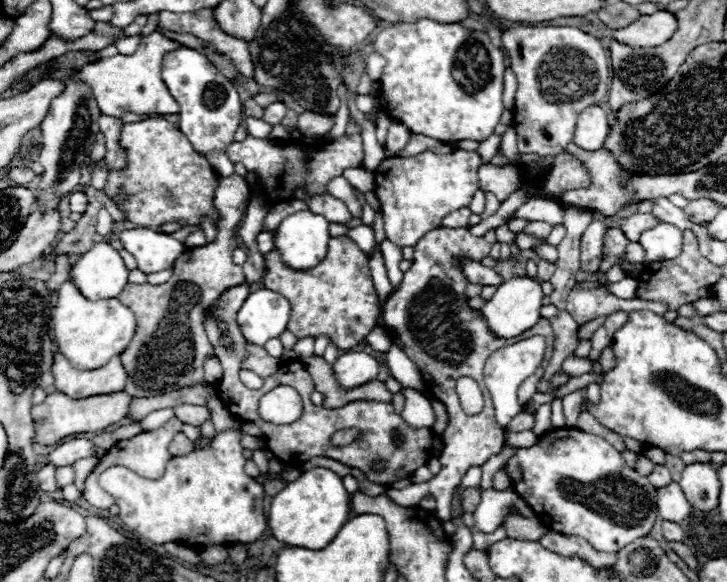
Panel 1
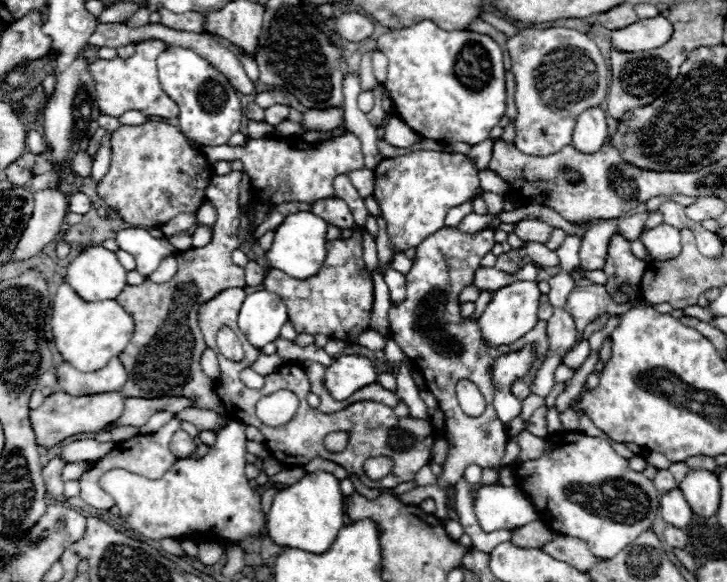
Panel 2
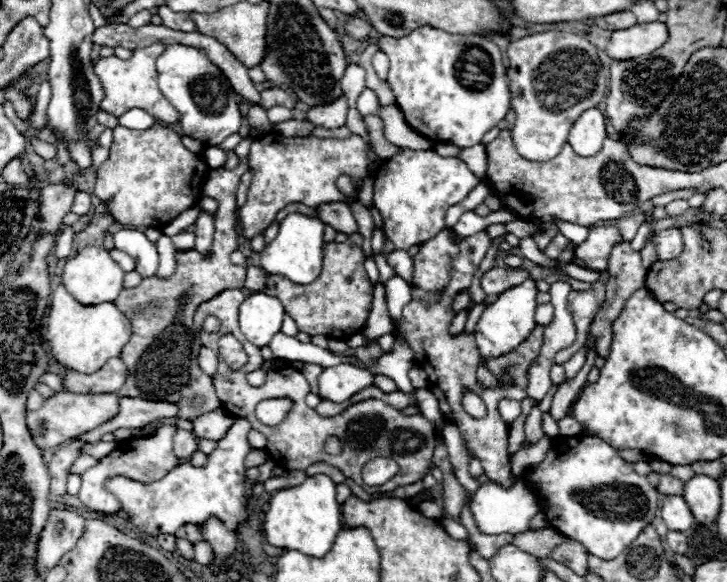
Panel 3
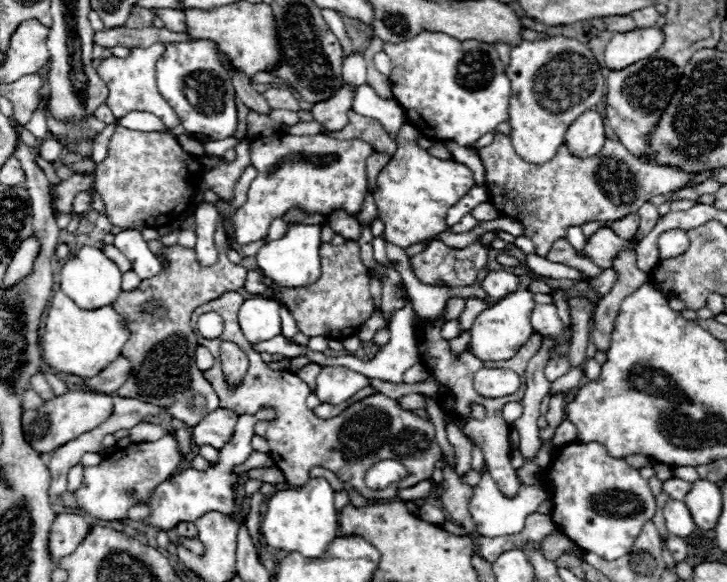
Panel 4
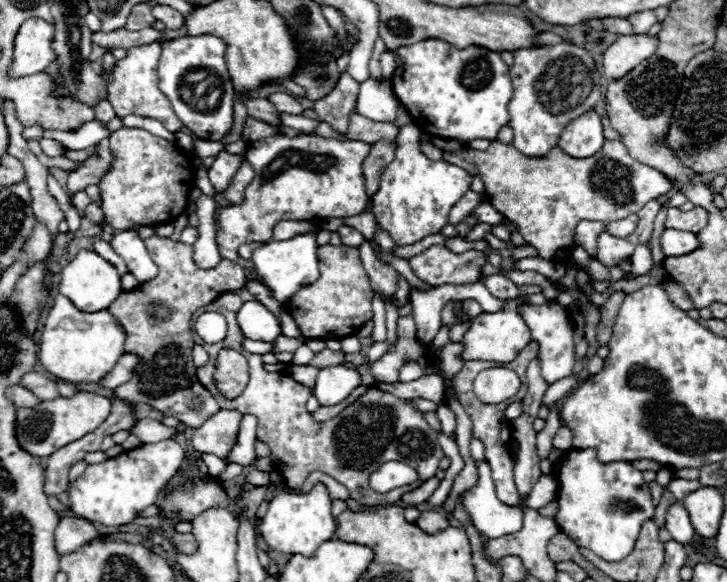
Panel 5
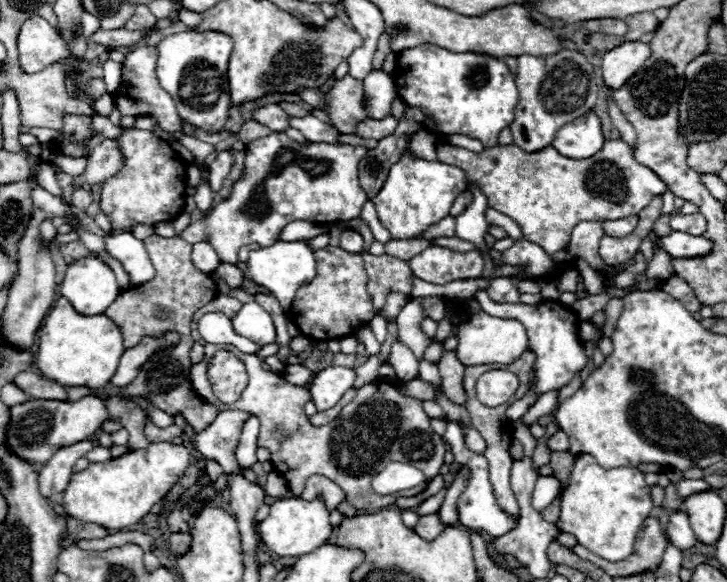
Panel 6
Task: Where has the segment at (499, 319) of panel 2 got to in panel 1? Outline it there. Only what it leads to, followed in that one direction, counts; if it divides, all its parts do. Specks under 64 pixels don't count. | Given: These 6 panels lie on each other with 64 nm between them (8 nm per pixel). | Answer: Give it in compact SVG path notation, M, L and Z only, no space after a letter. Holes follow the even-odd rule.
M516 276L498 286L496 294L482 306L482 314L488 322L488 326L492 326L492 330L496 330L496 334L500 334L504 338L512 338L512 336L518 336L520 332L532 328L542 318L540 316L542 298L544 298L544 292L542 292L542 286L538 280Z

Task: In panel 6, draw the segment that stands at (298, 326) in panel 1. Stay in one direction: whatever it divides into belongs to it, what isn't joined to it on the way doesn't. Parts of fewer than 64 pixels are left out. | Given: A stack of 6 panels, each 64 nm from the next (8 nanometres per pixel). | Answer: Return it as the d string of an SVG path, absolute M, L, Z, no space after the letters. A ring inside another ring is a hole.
M326 246L322 250L316 250L316 262L318 276L308 286L302 286L296 292L296 298L290 306L290 316L304 336L316 340L330 340L354 334L374 316L372 298L366 290L368 276L360 254L350 254L338 246Z

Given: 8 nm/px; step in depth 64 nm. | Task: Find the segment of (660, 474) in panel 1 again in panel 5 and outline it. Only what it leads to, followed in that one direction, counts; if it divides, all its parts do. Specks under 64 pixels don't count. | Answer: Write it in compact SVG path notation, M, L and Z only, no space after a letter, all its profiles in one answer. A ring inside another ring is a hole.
M676 478L666 488L672 492L672 496L676 500L682 500L686 494L690 494L696 488L700 488L700 482L698 480L682 480L682 478Z

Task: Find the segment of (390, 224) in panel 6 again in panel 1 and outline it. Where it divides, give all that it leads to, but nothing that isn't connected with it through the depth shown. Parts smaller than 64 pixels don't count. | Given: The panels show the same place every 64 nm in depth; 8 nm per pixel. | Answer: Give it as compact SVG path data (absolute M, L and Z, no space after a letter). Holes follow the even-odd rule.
M456 150L452 154L422 152L412 158L386 158L374 172L374 192L384 214L386 236L400 248L414 246L428 230L438 228L446 214L468 206L478 190L480 164L480 154L466 150Z

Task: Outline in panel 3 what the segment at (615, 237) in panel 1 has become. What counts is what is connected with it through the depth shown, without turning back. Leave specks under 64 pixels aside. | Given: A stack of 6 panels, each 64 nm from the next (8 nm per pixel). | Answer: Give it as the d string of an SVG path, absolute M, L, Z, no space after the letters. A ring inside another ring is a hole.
M622 240L622 242L618 242L618 244L612 248L612 252L610 252L606 272L608 272L608 276L610 276L608 282L606 282L606 302L604 302L604 306L600 308L600 312L596 314L596 318L594 318L592 324L590 324L590 330L588 330L588 334L592 334L592 336L598 338L598 342L596 342L596 352L598 352L598 356L602 356L602 358L608 358L608 354L610 354L612 322L614 322L614 318L622 312L624 302L626 302L638 288L644 286L644 278L646 278L646 272L648 272L648 270L642 266L640 254L634 252L634 250L630 248L630 244Z

